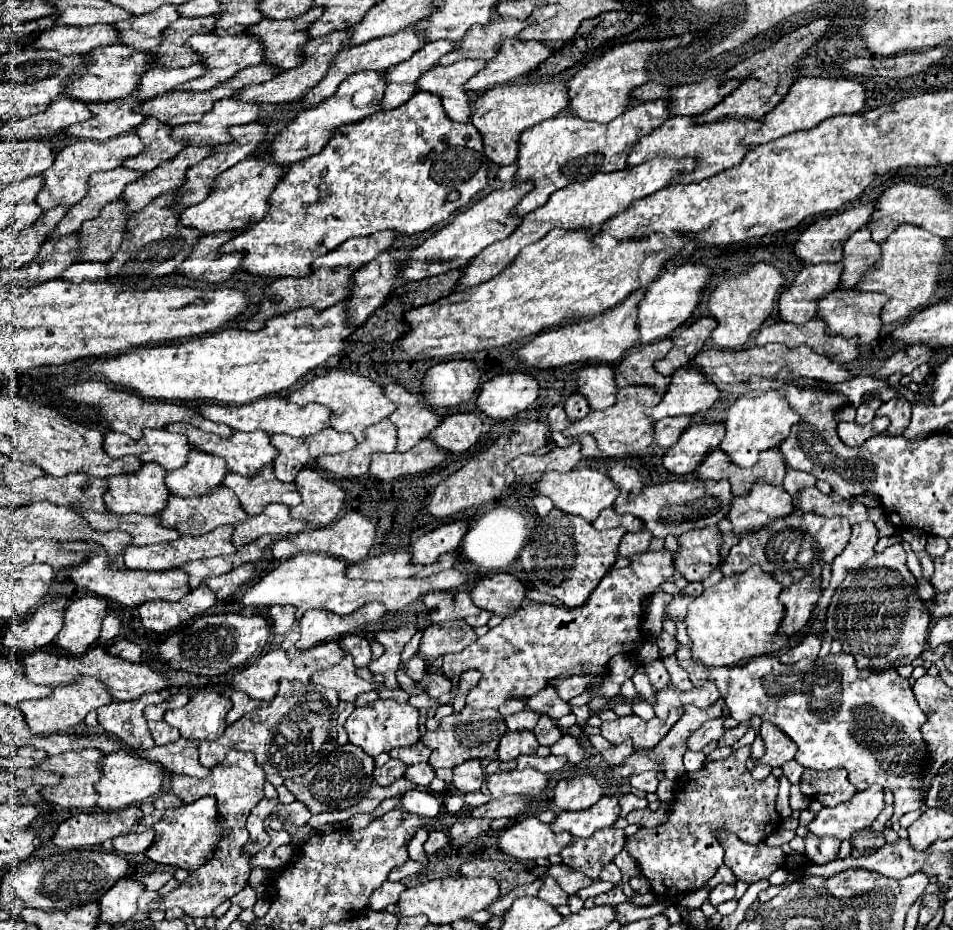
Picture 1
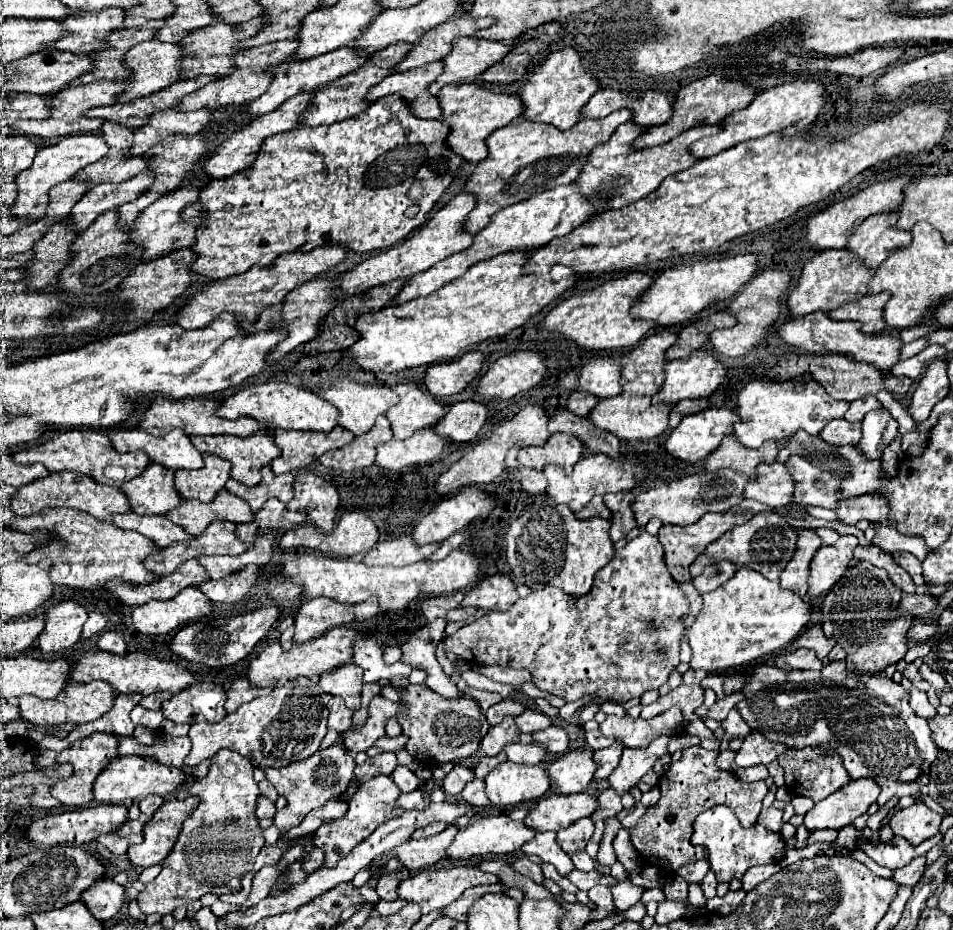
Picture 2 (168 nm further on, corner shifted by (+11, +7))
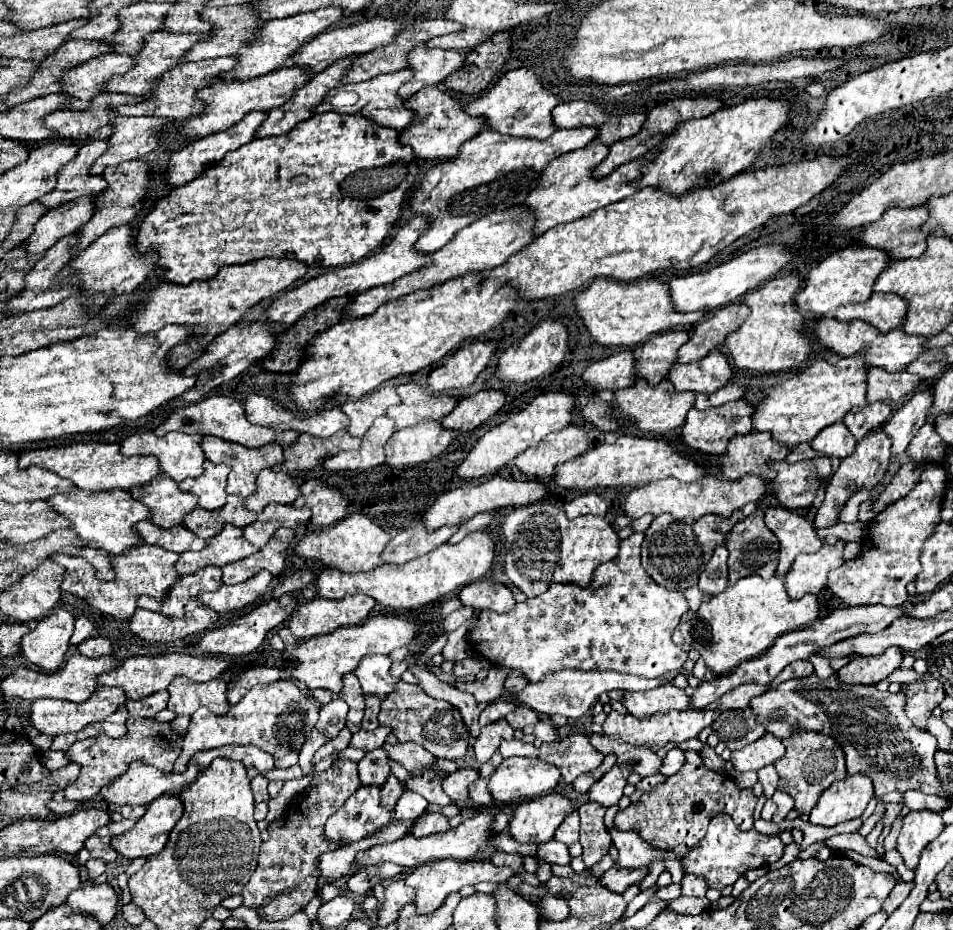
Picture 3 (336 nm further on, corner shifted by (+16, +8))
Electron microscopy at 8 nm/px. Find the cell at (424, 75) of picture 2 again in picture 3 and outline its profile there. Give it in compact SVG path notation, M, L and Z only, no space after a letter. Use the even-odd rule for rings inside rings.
M406 67L402 71L396 71L396 73L390 73L390 75L378 75L374 79L368 79L368 81L340 85L340 87L328 91L324 103L320 103L316 107L316 113L326 113L326 111L362 113L364 117L370 117L378 125L404 129L404 127L408 127L408 123L412 123L412 119L416 119L416 113L408 111L408 107L404 107L404 99L398 95L400 85L404 85L408 79L412 79L412 69L410 67Z

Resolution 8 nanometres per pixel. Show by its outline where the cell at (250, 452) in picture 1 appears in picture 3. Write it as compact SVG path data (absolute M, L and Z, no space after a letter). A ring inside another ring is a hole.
M204 437L200 443L204 455L212 463L228 463L232 473L228 475L228 493L238 493L250 497L256 489L256 477L264 467L274 467L282 463L282 447L276 443L248 449L238 443L230 443L218 437Z

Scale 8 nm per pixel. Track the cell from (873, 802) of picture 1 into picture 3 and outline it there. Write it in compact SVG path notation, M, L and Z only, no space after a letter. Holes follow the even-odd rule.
M848 775L842 781L834 781L818 799L810 811L810 823L822 827L834 827L840 821L856 819L864 813L868 801L874 797L872 779L866 775Z

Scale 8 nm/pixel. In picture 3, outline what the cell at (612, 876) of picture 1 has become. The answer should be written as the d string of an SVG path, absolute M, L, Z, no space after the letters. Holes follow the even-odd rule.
M552 839L550 843L540 845L538 855L546 861L546 863L558 863L558 865L570 865L572 855L568 851L568 847L556 839Z

